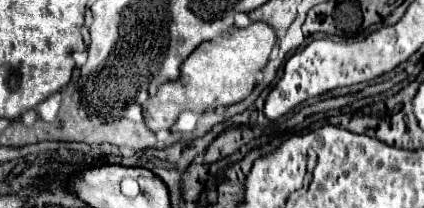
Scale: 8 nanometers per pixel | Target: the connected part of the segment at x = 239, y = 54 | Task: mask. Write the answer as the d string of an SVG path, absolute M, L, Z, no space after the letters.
M252 22L244 30L236 30L224 42L204 42L200 44L182 64L180 78L166 82L158 88L158 94L144 102L144 122L152 132L170 130L178 120L180 112L204 112L208 108L232 106L242 102L256 86L254 72L262 70L268 56L276 44L276 32L264 22Z

